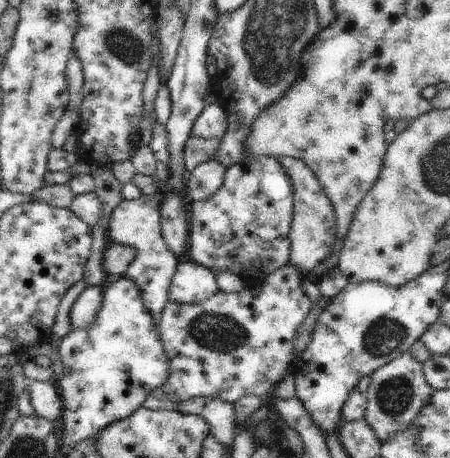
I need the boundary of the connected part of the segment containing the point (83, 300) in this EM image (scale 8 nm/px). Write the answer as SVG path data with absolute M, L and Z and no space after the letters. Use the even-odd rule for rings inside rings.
M90 285L72 305L69 312L71 329L90 328L98 316L98 310L104 300L105 286Z

